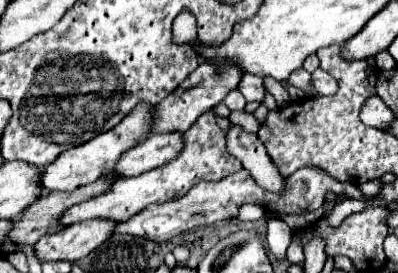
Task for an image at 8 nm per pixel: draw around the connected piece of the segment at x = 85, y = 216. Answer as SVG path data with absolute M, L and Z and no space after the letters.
M212 111L200 115L194 121L194 125L182 135L182 139L184 139L184 147L182 147L182 151L178 153L176 159L172 159L166 165L156 167L156 169L152 169L144 175L116 181L106 193L66 209L60 215L58 223L62 227L82 223L82 221L88 221L88 219L108 219L108 221L116 221L116 223L120 221L122 223L128 217L136 215L140 209L144 209L144 205L170 201L172 197L180 197L180 193L188 193L188 189L198 181L214 181L216 183L216 181L222 181L224 177L228 177L230 173L236 173L236 171L242 169L240 161L226 151L224 133L216 125L216 117L214 117Z

